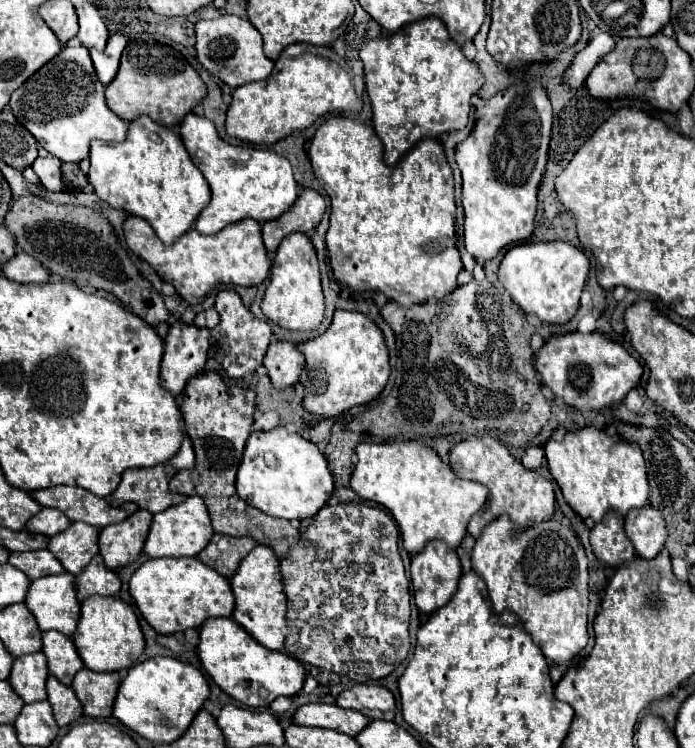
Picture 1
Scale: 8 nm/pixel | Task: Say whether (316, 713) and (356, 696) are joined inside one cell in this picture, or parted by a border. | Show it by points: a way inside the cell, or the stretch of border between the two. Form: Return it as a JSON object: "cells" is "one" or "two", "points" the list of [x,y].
{"cells":"two","points":[[335,704],[336,706],[340,706],[340,708],[358,711],[360,712],[360,714],[367,716],[371,720]]}

